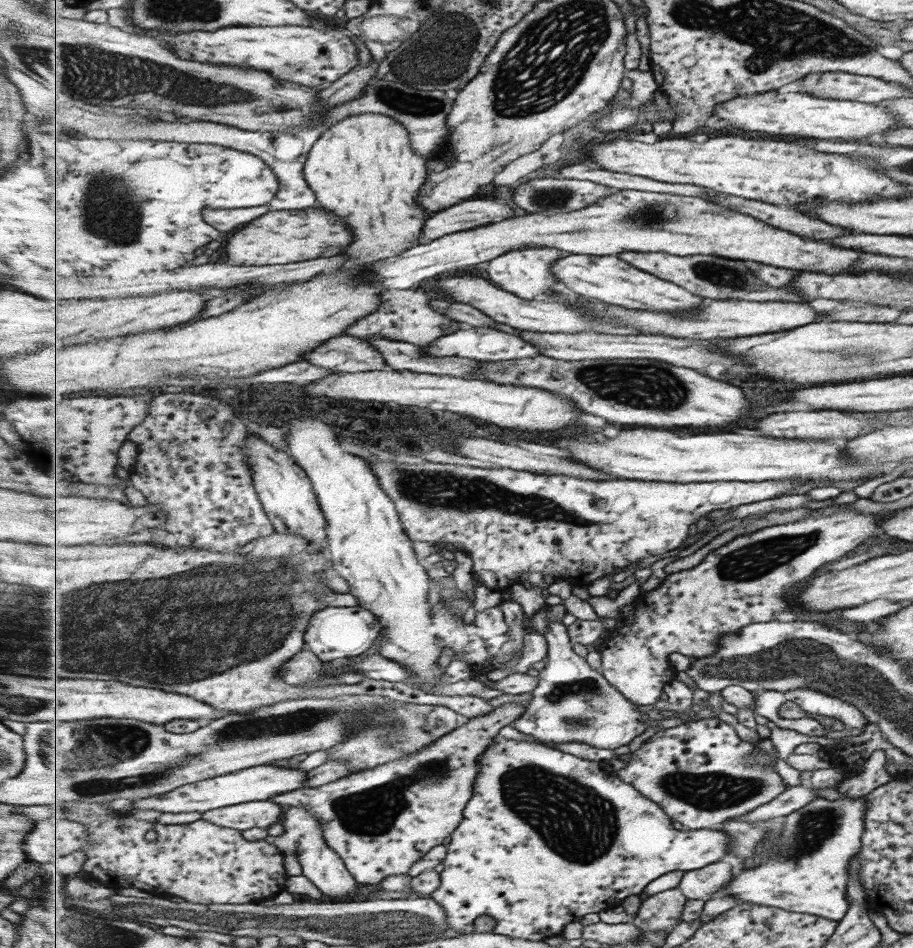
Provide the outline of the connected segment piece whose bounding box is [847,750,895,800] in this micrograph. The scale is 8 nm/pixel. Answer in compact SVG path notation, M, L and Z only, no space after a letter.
M875 750L861 766L862 770L854 776L849 776L847 780L850 788L848 797L852 800L859 796L866 796L873 789L895 779L895 776L891 776L884 769L883 750Z

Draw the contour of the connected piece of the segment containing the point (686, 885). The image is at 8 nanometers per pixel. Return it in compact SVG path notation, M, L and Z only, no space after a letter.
M716 862L699 870L684 872L677 887L687 899L711 900L731 884L735 878L735 866L727 862Z

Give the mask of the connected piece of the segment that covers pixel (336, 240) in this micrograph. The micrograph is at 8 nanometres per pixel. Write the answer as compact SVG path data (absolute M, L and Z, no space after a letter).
M323 208L311 210L297 210L297 212L268 212L259 220L253 220L243 230L236 231L227 240L225 247L231 256L231 262L237 266L269 266L269 264L291 264L291 262L305 262L315 258L329 258L341 254L351 245L351 228L334 212L323 212Z

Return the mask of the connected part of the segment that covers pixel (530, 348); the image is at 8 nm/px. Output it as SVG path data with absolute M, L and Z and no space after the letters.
M472 326L464 327L457 333L437 338L433 344L423 347L423 351L427 355L435 355L437 357L458 356L480 361L515 360L541 355L539 347L531 345L531 343L525 341L519 335L507 334L507 332L501 332L501 330L494 330L493 328Z

